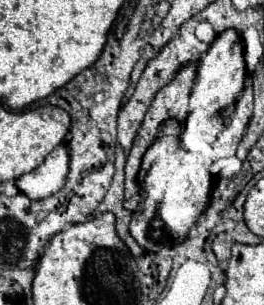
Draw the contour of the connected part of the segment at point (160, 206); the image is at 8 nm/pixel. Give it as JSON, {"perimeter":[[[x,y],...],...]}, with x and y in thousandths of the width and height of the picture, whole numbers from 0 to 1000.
{"perimeter":[[[629,390],[606,403],[598,449],[553,489],[515,574],[530,633],[523,692],[492,718],[500,777],[553,823],[606,823],[614,810],[659,810],[705,790],[727,744],[742,744],[803,666],[818,574],[803,574],[720,495],[689,475],[689,397]]]}

